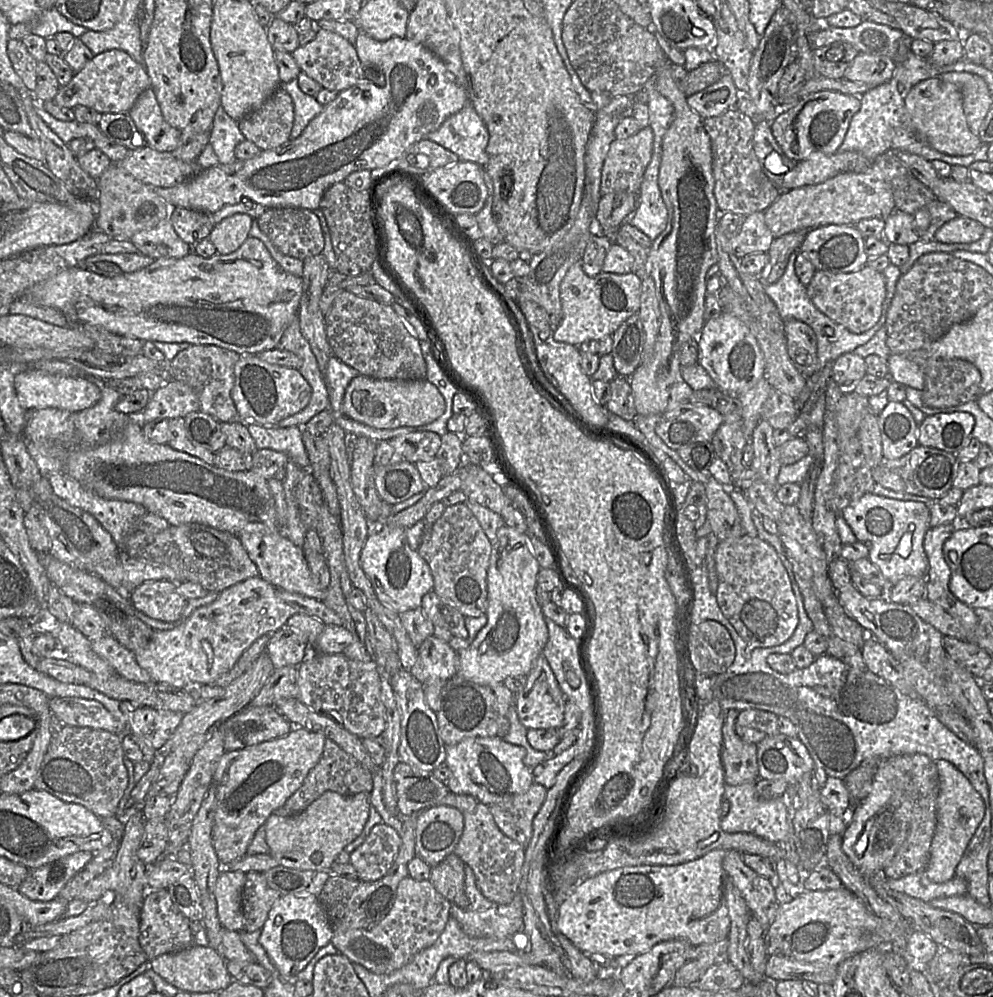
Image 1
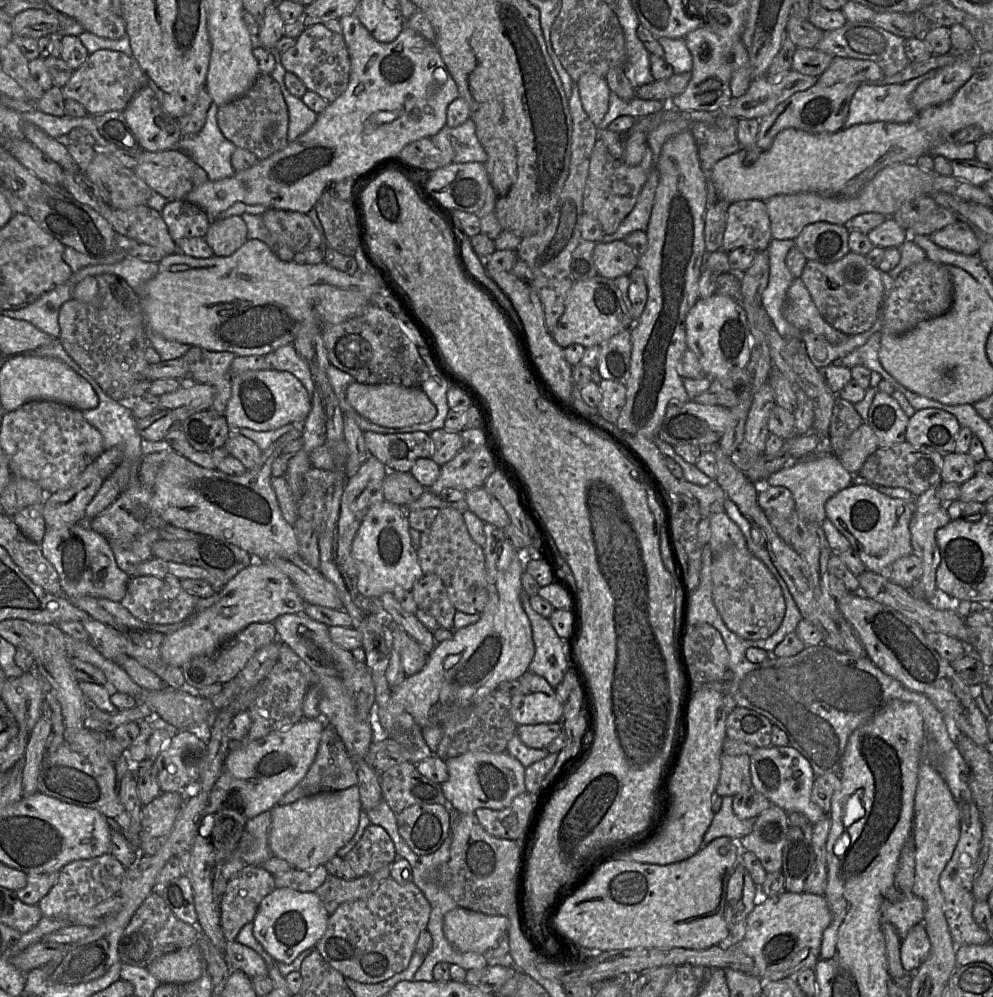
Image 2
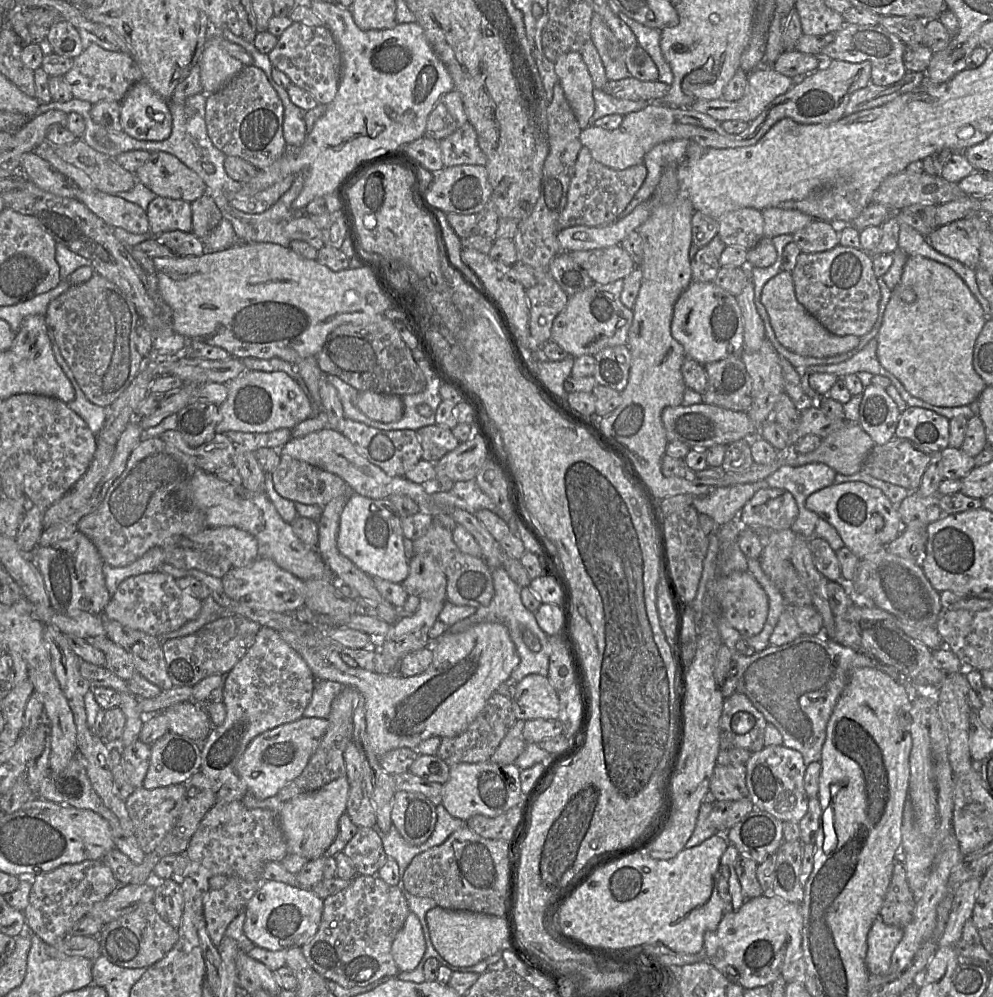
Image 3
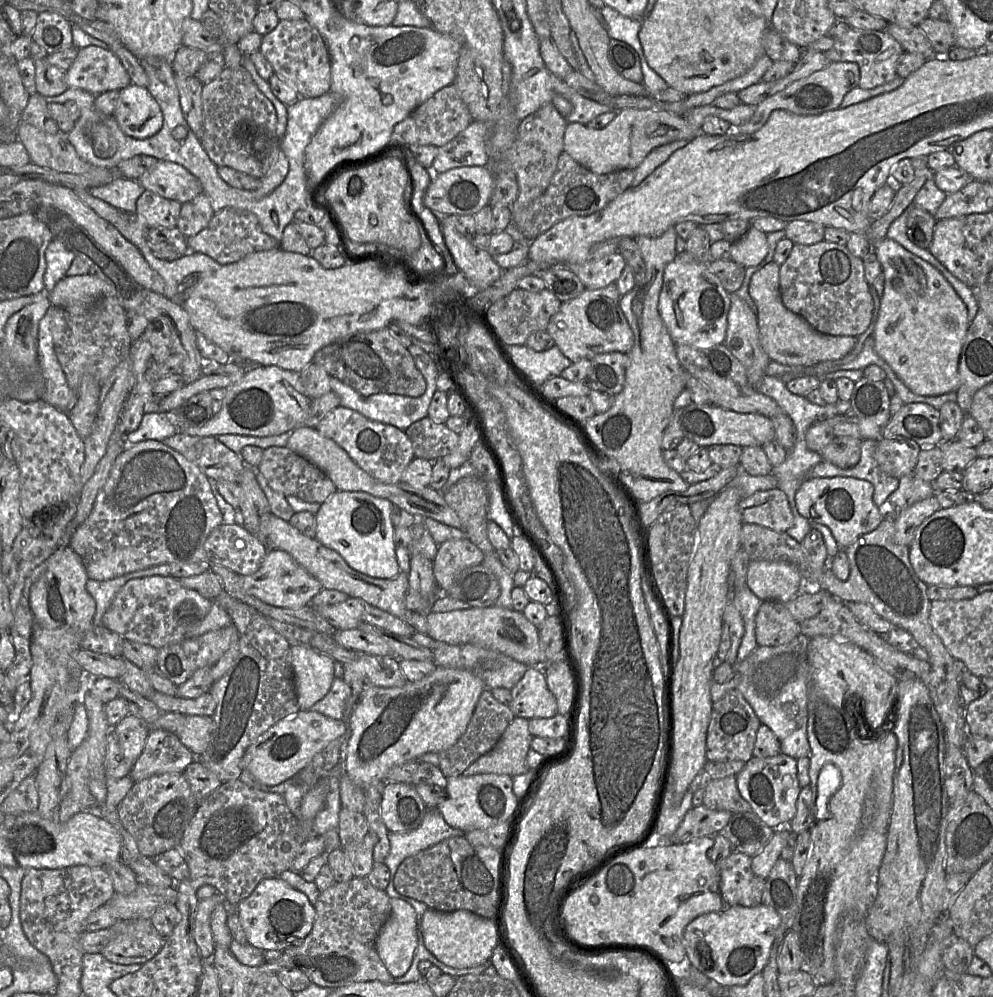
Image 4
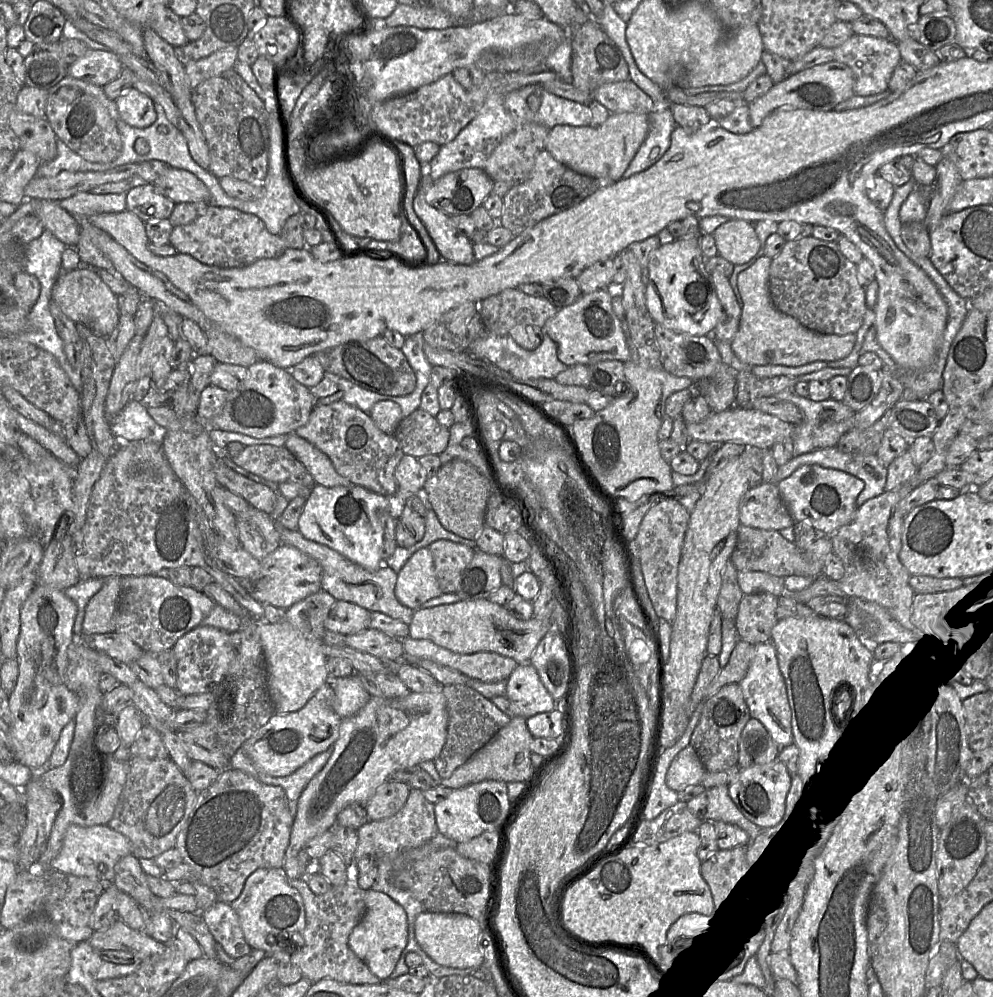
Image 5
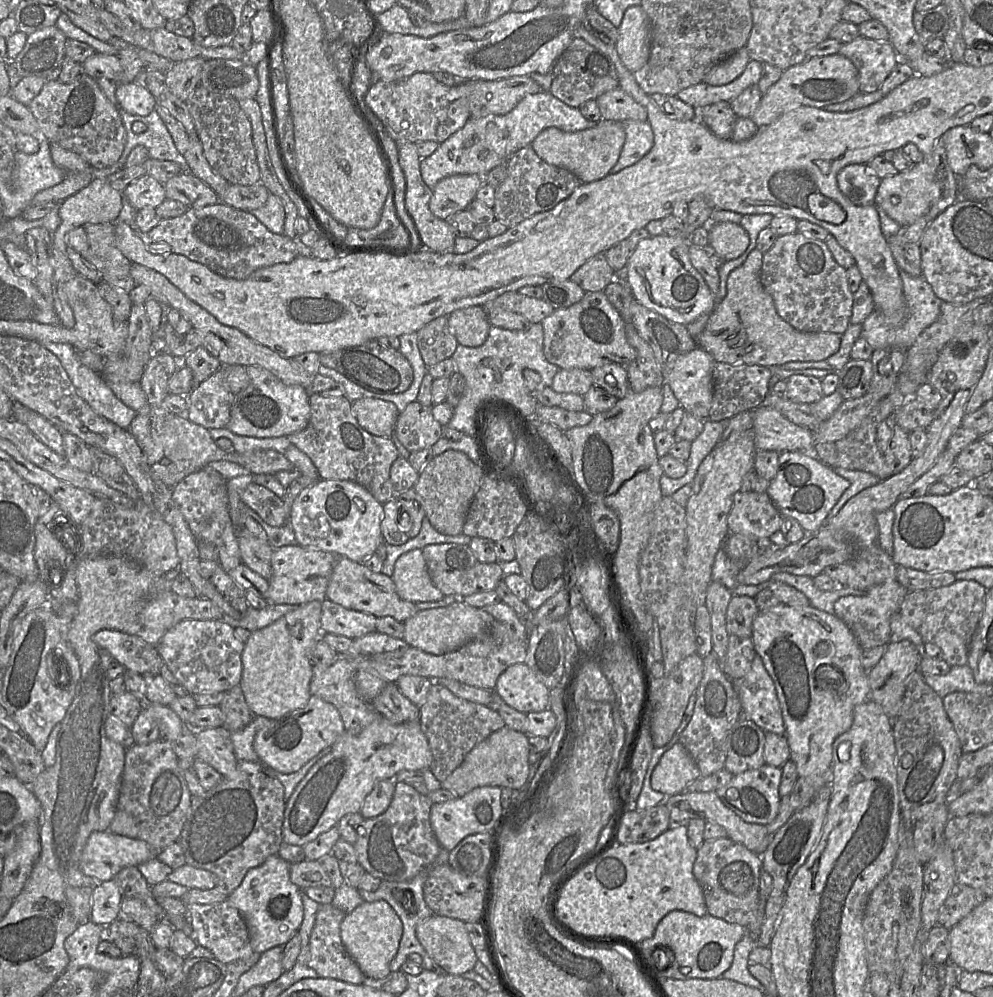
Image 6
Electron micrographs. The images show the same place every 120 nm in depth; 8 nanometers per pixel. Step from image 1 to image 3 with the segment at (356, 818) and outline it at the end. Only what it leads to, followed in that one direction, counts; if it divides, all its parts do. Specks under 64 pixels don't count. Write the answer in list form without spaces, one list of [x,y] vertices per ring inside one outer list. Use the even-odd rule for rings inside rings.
[[[340,777],[322,788],[301,793],[285,802],[278,817],[284,833],[289,854],[298,854],[309,861],[324,856],[326,850],[333,843],[338,834],[340,817],[346,813],[350,785],[346,777]]]

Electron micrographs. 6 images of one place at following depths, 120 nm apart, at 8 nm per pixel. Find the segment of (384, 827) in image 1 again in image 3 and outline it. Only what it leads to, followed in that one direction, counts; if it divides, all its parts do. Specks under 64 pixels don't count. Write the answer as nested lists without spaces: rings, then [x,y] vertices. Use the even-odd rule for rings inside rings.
[[[373,827],[359,828],[342,852],[351,861],[357,875],[376,875],[388,860],[381,834]]]

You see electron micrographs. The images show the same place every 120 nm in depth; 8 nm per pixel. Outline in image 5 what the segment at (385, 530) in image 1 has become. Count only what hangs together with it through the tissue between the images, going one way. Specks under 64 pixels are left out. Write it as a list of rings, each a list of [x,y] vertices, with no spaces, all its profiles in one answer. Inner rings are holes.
[[[315,485],[306,499],[298,521],[298,531],[304,538],[337,551],[369,571],[376,571],[381,567],[381,549],[389,507],[388,497],[360,486]]]

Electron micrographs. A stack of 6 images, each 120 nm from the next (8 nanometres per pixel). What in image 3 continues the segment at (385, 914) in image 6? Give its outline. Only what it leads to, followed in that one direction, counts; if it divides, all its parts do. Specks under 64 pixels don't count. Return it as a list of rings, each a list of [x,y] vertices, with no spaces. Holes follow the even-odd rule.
[[[410,911],[391,946],[391,954],[399,971],[413,970],[422,960],[425,950],[426,943],[420,920]]]

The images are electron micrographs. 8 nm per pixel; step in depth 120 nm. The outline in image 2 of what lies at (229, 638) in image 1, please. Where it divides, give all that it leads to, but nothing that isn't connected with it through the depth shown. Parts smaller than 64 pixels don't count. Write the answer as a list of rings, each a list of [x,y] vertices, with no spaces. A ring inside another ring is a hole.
[[[255,560],[222,587],[219,600],[214,605],[195,613],[189,625],[164,635],[162,659],[181,668],[195,657],[213,653],[224,641],[248,625],[273,623],[281,615],[303,612],[304,606],[305,602],[287,575],[263,560]]]

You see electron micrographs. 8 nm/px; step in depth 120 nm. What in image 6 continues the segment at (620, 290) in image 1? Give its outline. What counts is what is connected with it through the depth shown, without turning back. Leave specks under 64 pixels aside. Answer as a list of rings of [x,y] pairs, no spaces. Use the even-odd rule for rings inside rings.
[[[603,291],[586,292],[579,302],[555,309],[541,324],[544,356],[560,369],[592,370],[607,363],[627,366],[636,358],[636,350],[626,338],[624,320]]]

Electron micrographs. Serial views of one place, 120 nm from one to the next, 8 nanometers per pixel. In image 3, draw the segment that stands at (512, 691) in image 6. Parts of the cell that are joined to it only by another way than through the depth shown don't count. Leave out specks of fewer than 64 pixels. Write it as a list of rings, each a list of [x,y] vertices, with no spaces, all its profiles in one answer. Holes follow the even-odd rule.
[[[529,674],[521,679],[511,699],[513,712],[519,720],[556,720],[560,705],[558,692],[548,676]]]

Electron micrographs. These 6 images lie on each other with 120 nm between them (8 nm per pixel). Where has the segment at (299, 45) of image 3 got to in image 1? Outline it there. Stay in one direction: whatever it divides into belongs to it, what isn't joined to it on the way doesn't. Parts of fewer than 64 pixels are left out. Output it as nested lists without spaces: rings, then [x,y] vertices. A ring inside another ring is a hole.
[[[318,29],[312,41],[297,48],[291,55],[302,73],[318,82],[322,88],[338,93],[359,83],[366,75],[354,45],[338,34],[324,29]]]

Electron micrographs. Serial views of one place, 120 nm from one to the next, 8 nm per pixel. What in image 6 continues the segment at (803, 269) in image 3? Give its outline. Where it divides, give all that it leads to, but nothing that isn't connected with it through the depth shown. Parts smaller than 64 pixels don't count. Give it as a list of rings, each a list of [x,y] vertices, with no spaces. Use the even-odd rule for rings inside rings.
[[[799,231],[778,236],[770,250],[763,254],[760,280],[773,298],[779,316],[801,332],[831,332],[842,335],[850,325],[853,293],[847,282],[847,269],[834,260],[825,241],[810,238]]]

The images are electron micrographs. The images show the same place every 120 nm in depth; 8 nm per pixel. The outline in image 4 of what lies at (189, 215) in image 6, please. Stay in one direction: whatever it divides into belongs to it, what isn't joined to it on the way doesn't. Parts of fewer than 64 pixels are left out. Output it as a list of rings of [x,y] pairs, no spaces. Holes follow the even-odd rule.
[[[227,207],[215,213],[209,224],[198,234],[187,238],[187,245],[190,251],[205,254],[220,264],[228,264],[239,261],[248,254],[271,250],[279,247],[279,242],[264,233],[256,215],[250,211]]]

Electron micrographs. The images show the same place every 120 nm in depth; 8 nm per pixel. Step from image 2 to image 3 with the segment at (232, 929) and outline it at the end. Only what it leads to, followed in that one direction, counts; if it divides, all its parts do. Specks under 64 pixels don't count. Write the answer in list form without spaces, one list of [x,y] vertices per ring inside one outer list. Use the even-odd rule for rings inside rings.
[[[232,877],[224,887],[210,890],[206,895],[203,917],[210,939],[216,947],[220,946],[229,924],[245,910],[247,903],[263,882]]]

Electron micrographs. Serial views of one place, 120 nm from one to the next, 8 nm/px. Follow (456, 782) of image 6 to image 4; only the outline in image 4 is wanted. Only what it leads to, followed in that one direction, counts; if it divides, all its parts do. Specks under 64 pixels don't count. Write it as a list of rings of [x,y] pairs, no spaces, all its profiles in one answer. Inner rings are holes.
[[[515,717],[508,725],[496,745],[474,761],[462,774],[506,774],[511,777],[529,770],[526,757],[532,741],[529,720]]]

